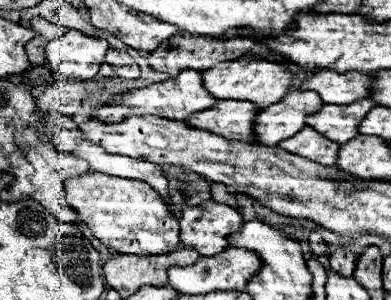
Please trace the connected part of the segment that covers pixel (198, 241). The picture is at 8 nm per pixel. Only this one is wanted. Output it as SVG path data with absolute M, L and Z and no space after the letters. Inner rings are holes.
M209 199L203 205L183 209L183 213L181 213L181 243L185 247L193 247L203 257L213 257L229 247L229 243L225 239L229 235L241 231L241 225L243 225L243 219L237 209Z

